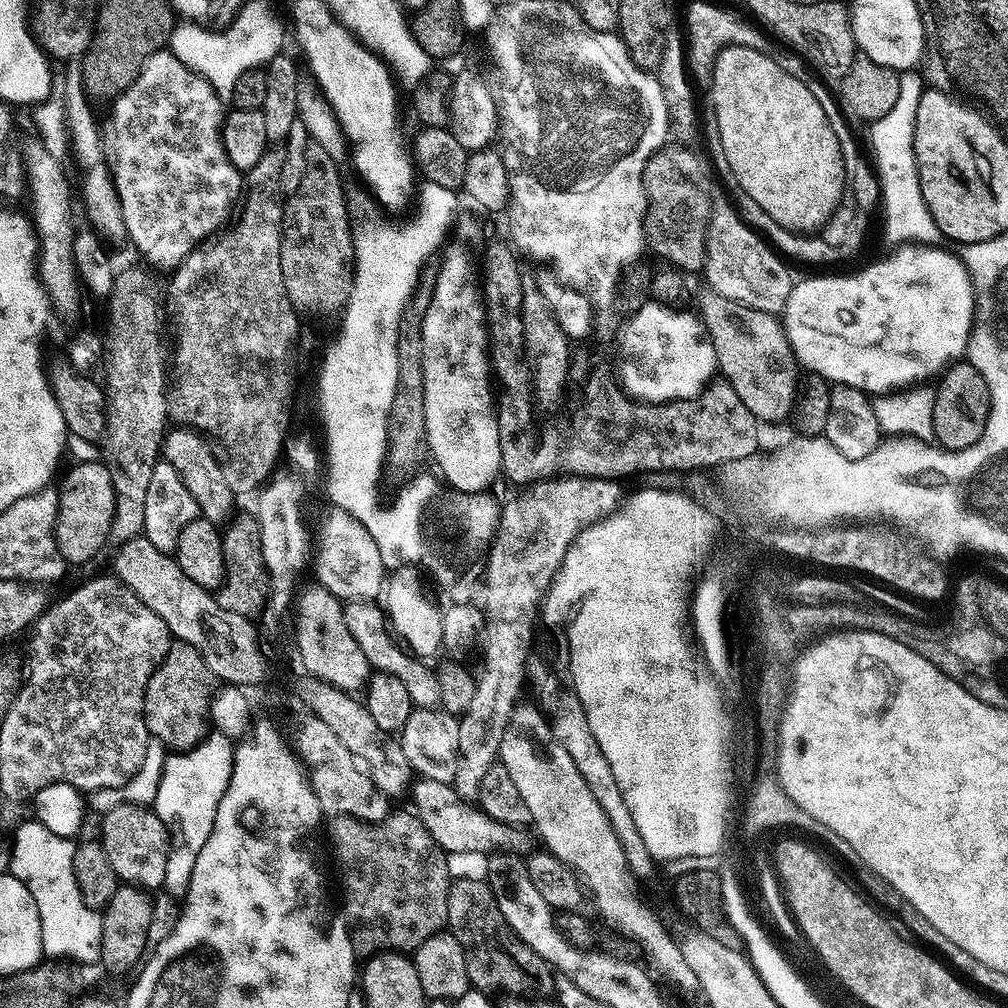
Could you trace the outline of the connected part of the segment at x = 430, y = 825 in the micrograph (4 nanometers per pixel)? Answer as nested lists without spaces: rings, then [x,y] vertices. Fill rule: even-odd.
[[[420,778],[411,785],[411,792],[413,804],[411,807],[414,809],[414,814],[432,835],[436,845],[444,849],[445,853],[484,852],[483,854],[486,854],[491,850],[519,849],[521,829],[506,826],[490,818],[485,812],[461,802],[449,785]]]

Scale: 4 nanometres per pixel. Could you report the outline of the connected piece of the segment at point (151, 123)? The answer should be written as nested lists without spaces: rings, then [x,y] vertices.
[[[161,50],[150,54],[150,58],[146,58],[132,83],[123,89],[111,103],[113,103],[112,121],[109,122],[108,129],[103,129],[102,143],[107,159],[110,161],[112,185],[116,187],[116,194],[120,199],[122,218],[126,222],[126,230],[128,231],[128,240],[145,256],[146,259],[144,260],[149,265],[160,270],[163,270],[162,268],[175,269],[176,265],[186,258],[186,254],[192,251],[201,240],[205,239],[217,227],[217,225],[215,226],[216,219],[227,210],[228,203],[231,202],[235,194],[237,197],[242,188],[242,172],[227,159],[221,141],[222,109],[220,110],[220,107],[222,107],[222,101],[206,80],[184,66],[171,51]]]

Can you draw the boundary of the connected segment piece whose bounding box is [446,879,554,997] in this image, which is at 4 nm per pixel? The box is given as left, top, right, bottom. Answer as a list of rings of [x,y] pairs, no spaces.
[[[453,879],[448,886],[448,922],[447,931],[462,946],[466,954],[466,974],[469,985],[475,991],[485,994],[492,992],[505,992],[508,996],[549,996],[553,995],[553,969],[526,942],[519,940],[510,930],[506,918],[502,918],[502,910],[498,910],[498,902],[492,893],[492,887],[483,879],[456,880]]]

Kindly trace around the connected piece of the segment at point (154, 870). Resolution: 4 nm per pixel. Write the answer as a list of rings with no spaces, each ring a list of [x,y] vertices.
[[[123,804],[103,813],[101,820],[104,821],[100,824],[98,840],[104,845],[104,853],[117,881],[137,889],[163,889],[170,837],[156,811],[143,804]]]

